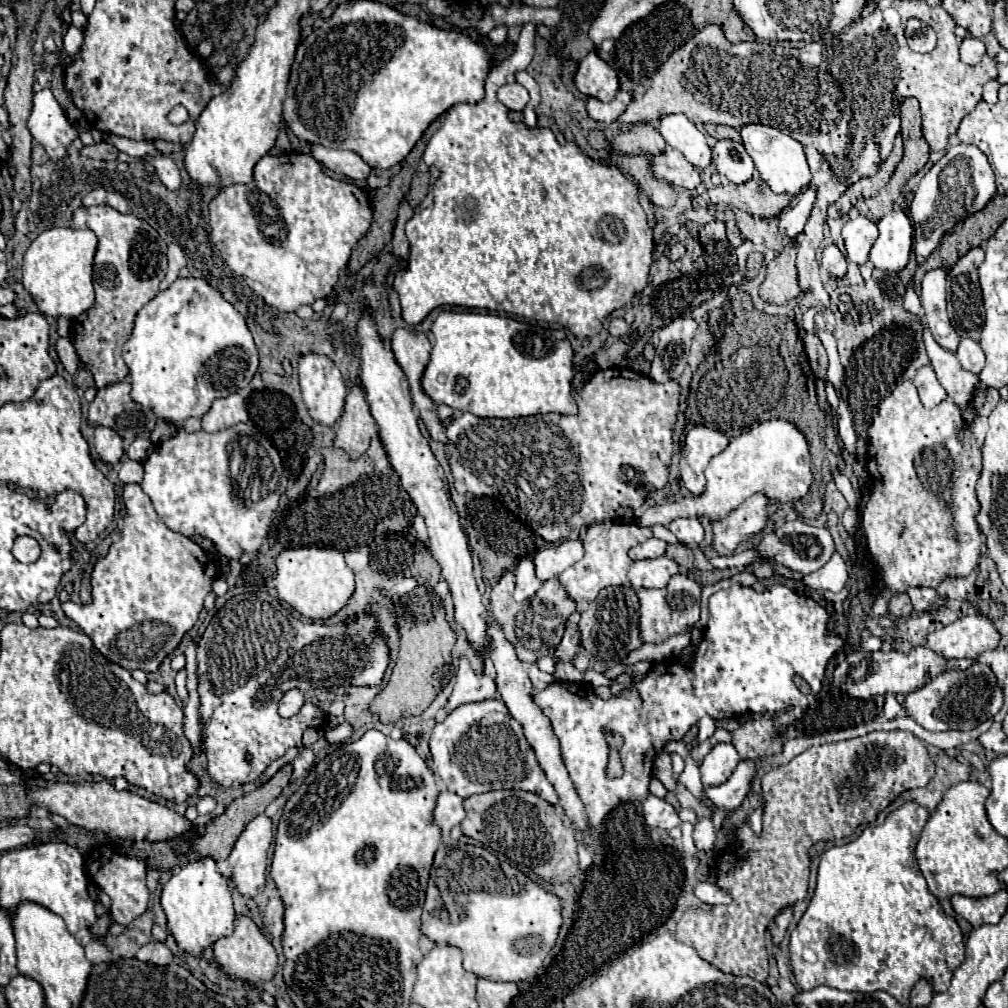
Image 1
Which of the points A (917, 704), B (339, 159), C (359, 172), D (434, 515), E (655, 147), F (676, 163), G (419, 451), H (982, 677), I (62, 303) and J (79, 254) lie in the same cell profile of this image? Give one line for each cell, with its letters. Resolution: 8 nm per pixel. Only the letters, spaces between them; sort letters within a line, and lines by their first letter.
A H
B C
D G
E
F
I J

